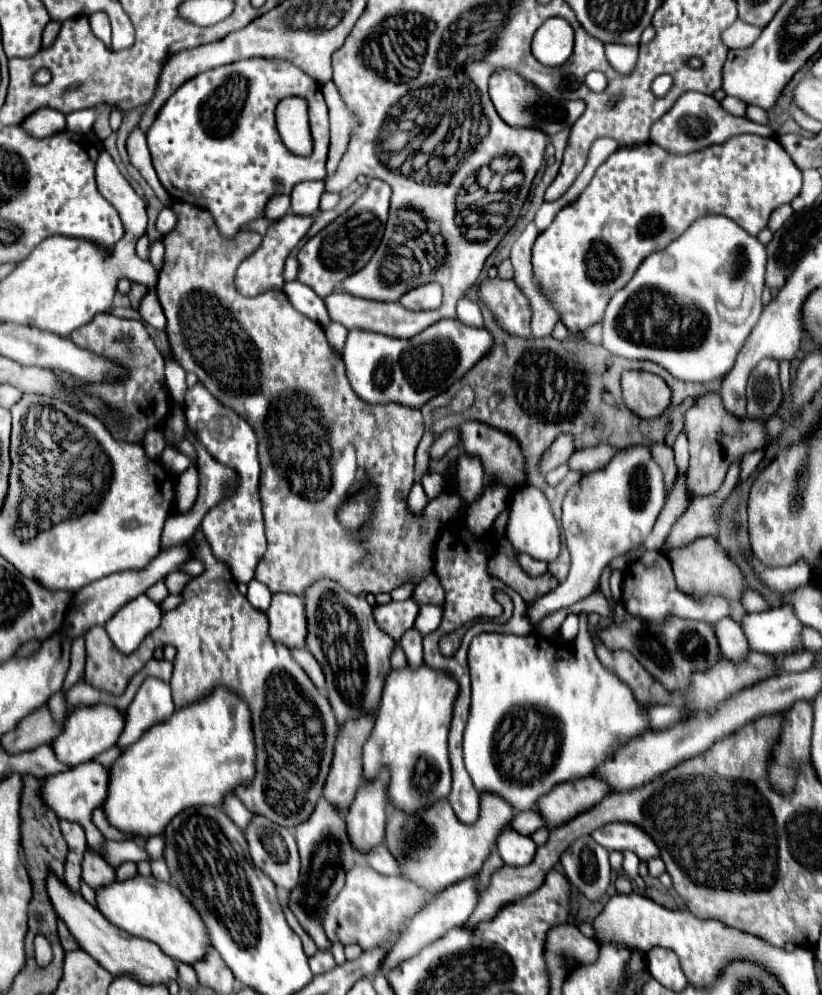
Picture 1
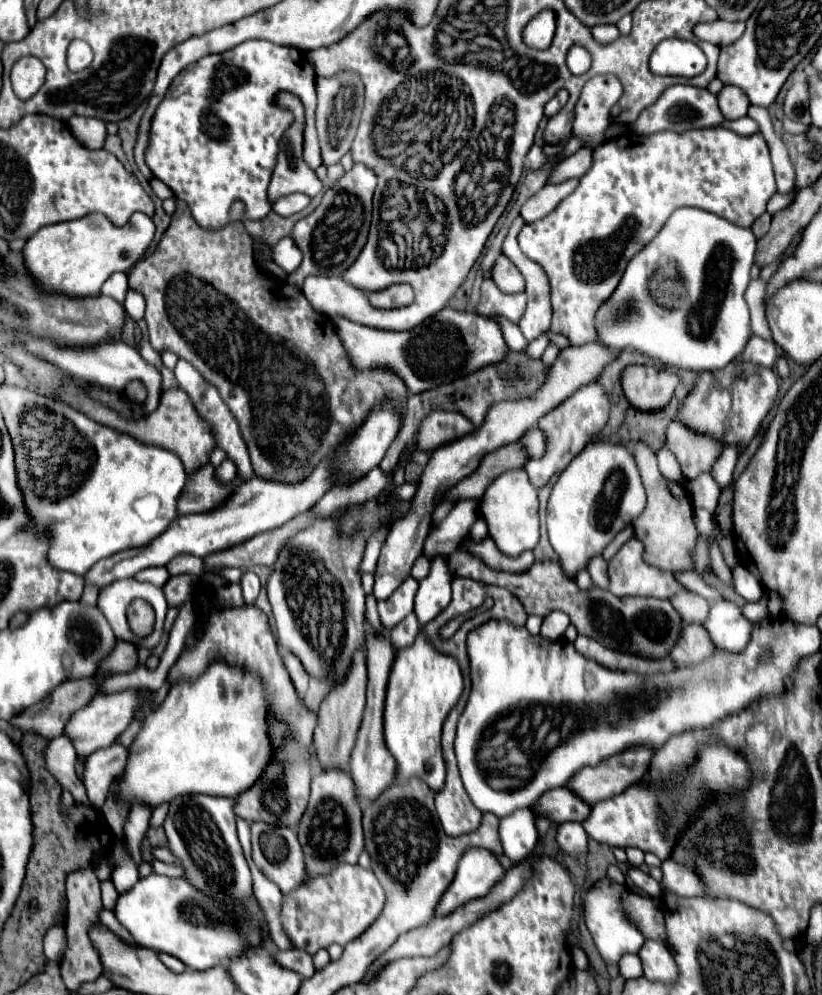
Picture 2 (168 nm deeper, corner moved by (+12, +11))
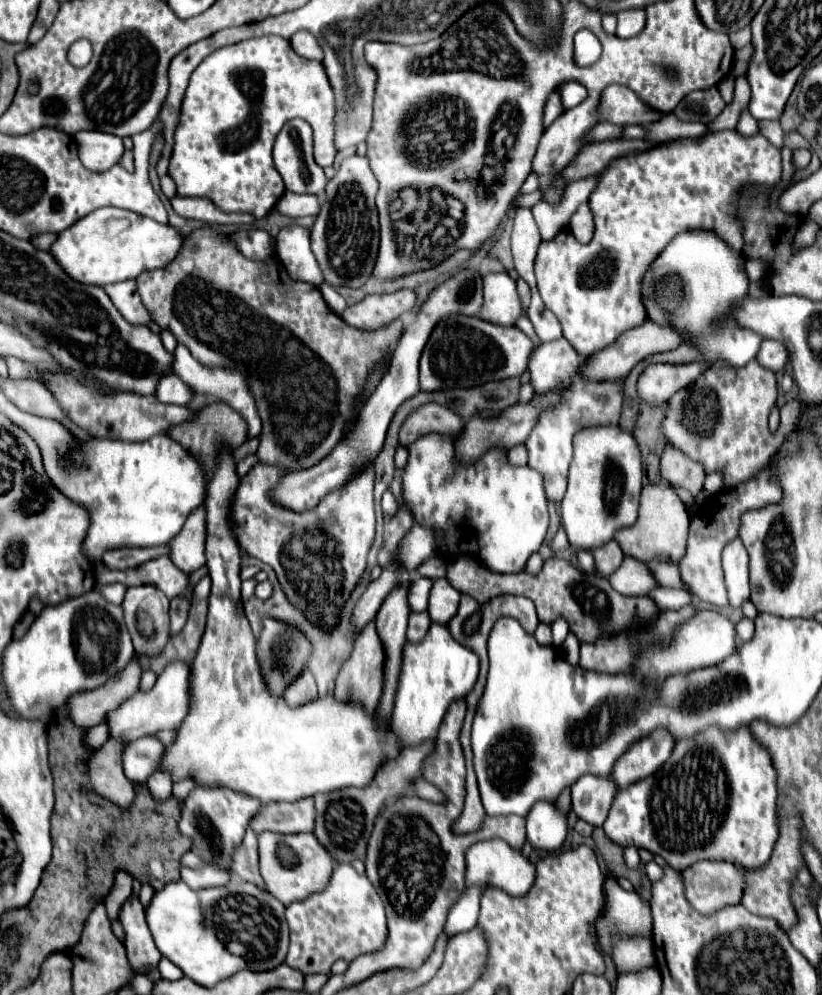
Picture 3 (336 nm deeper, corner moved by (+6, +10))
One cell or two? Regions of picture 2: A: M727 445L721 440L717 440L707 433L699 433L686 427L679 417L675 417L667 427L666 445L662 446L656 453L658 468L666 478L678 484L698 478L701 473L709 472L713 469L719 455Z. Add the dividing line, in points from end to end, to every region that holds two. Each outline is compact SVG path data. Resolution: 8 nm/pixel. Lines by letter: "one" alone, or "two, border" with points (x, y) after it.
A: two, border (666, 444), (675, 456), (685, 481)

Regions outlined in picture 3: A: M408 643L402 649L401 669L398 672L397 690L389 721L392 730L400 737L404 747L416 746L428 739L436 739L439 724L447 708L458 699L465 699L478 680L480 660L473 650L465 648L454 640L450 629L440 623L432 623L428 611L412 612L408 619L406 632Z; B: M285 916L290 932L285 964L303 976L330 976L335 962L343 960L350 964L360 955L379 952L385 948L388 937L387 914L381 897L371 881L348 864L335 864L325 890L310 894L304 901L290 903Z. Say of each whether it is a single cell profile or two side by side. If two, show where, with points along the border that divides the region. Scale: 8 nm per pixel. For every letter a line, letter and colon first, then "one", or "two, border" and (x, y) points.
A: two, border (432, 623), (420, 640), (408, 642)
B: one

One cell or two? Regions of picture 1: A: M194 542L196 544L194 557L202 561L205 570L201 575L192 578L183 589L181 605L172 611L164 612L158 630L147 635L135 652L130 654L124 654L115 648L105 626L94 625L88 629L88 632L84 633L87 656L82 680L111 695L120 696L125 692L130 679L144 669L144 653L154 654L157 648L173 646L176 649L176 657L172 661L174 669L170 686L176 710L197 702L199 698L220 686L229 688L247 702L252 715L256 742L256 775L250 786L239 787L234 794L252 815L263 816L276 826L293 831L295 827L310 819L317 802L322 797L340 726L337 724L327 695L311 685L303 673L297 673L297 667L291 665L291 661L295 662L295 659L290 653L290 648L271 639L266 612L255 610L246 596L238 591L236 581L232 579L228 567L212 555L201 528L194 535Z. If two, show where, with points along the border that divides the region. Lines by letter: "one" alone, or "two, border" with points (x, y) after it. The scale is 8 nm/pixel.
A: one

